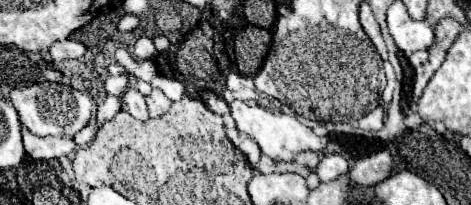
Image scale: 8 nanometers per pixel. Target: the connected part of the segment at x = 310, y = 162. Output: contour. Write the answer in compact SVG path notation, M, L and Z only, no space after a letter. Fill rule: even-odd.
M304 151L304 153L300 153L298 157L296 157L296 162L300 165L307 166L308 168L314 170L319 164L319 157L316 153L312 153L312 151Z

